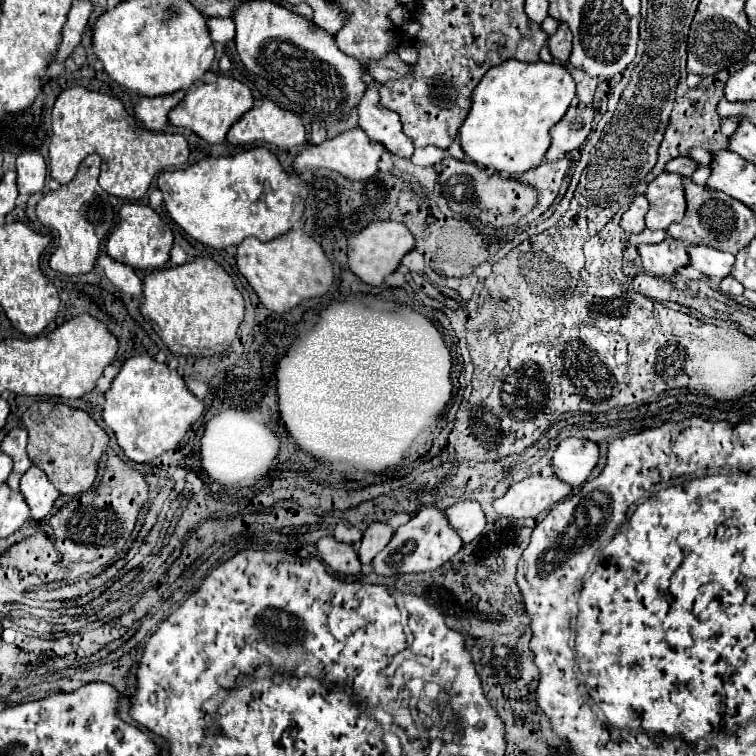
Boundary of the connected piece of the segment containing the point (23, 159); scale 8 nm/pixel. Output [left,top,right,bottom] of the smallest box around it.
[16,152,48,194]

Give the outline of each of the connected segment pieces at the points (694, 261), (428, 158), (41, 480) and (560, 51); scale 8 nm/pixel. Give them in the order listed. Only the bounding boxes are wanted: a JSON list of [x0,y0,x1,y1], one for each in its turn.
[[688,246,736,280],[412,146,448,166],[20,466,60,520],[548,24,572,62]]

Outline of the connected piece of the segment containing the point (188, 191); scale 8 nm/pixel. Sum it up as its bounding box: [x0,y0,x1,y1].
[158,146,308,250]

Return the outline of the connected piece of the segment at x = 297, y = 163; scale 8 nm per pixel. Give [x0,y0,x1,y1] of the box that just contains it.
[294,128,384,180]

